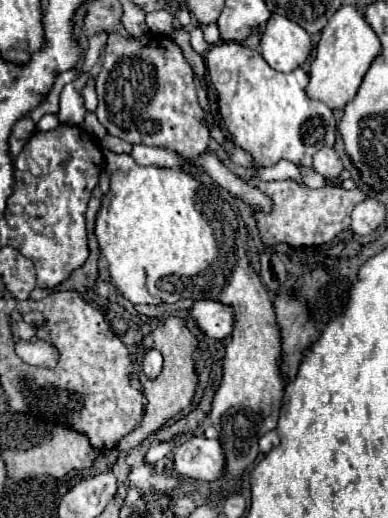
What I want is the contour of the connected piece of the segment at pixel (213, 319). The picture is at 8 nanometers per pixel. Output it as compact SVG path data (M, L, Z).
M197 301L191 307L191 317L213 339L227 339L235 329L235 313L229 305L219 301Z

